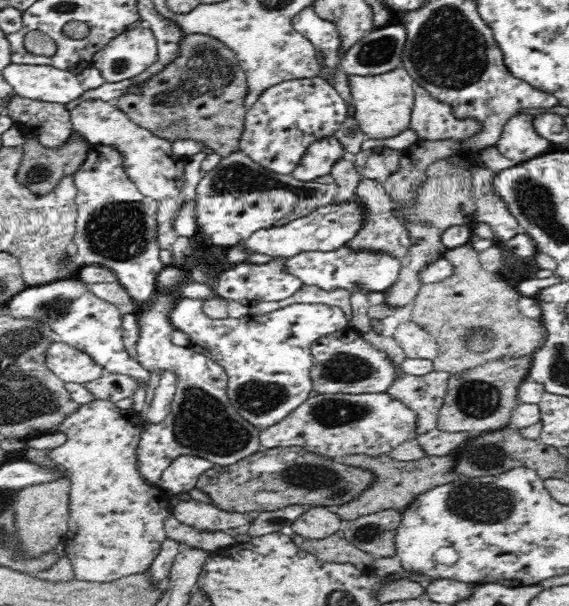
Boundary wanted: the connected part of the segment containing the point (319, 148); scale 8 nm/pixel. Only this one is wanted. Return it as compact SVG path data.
M334 135L307 147L306 155L303 156L292 175L301 182L313 181L319 176L327 176L339 160L348 158L349 154Z

